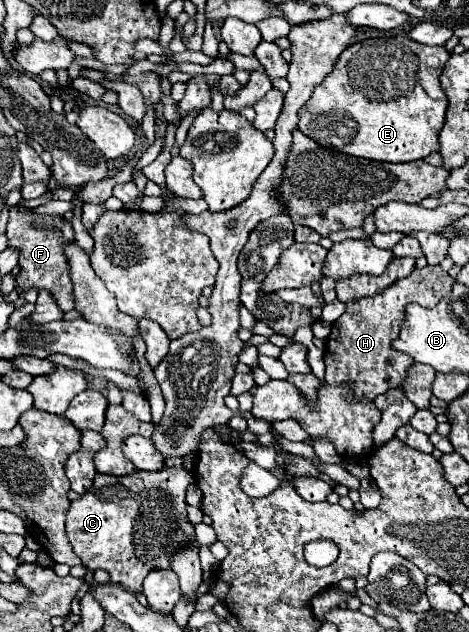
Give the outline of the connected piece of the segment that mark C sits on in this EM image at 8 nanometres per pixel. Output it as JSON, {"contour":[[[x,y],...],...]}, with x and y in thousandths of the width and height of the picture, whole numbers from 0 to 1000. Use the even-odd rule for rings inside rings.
{"contour":[[[350,741],[341,747],[290,744],[273,753],[205,750],[196,772],[149,797],[141,813],[141,842],[162,880],[188,902],[226,902],[239,924],[269,934],[299,937],[303,918],[320,902],[362,902],[367,877],[380,877],[392,864],[418,861],[418,842],[397,810],[397,772],[414,763],[414,753],[392,741]]]}

